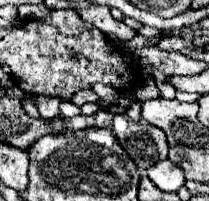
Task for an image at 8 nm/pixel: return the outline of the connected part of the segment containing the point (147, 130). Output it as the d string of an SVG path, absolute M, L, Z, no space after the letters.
M99 111L91 117L81 115L83 129L85 127L111 127L121 143L125 147L127 155L137 163L139 169L149 169L153 163L163 161L167 157L167 139L165 133L149 123L131 121L125 113L111 113L111 111Z

